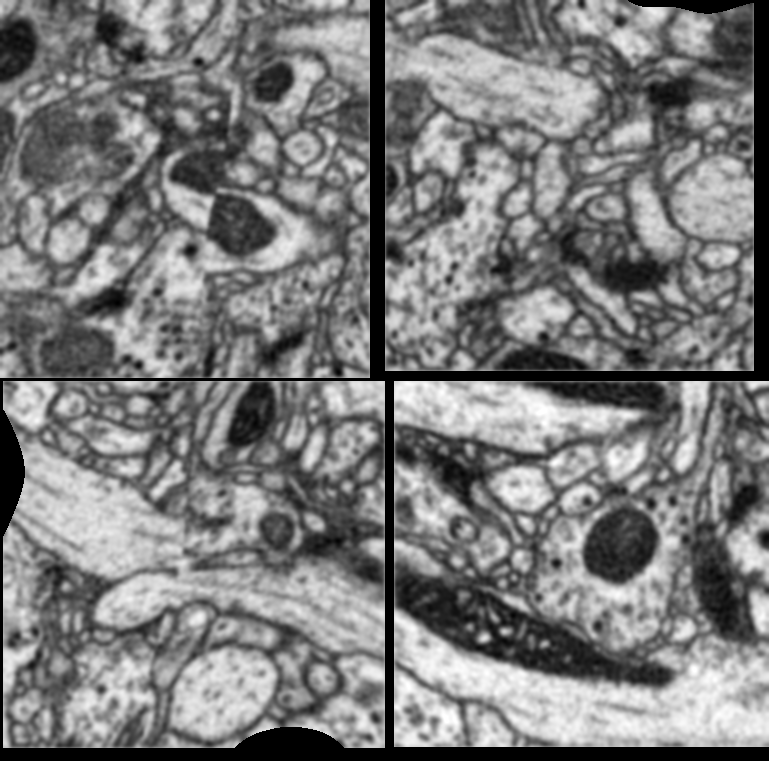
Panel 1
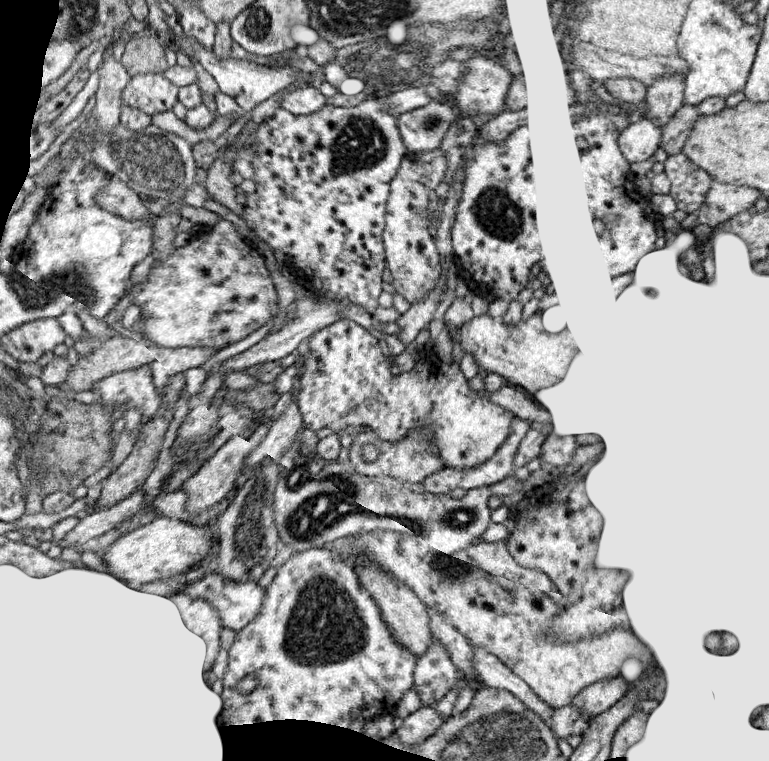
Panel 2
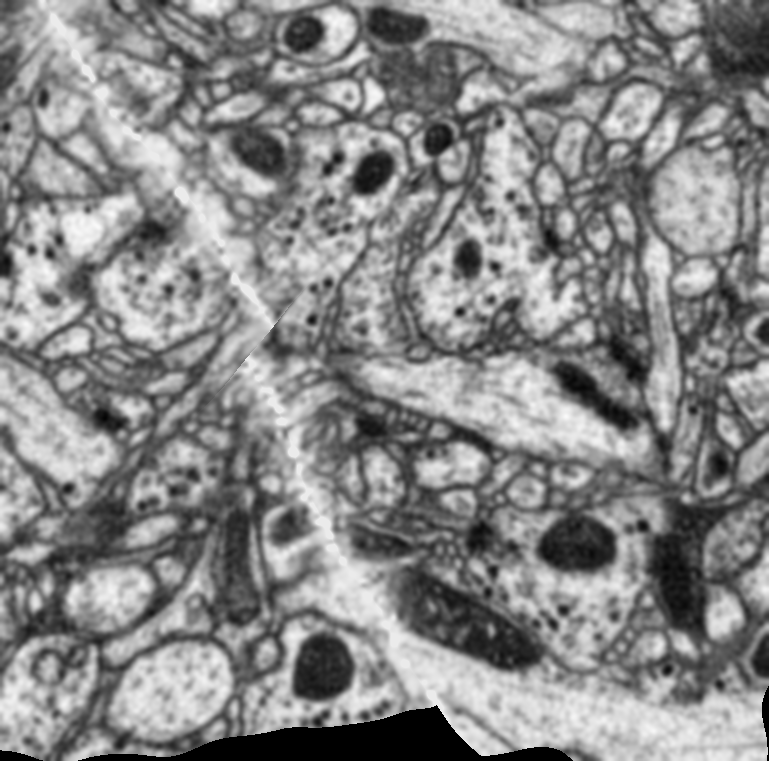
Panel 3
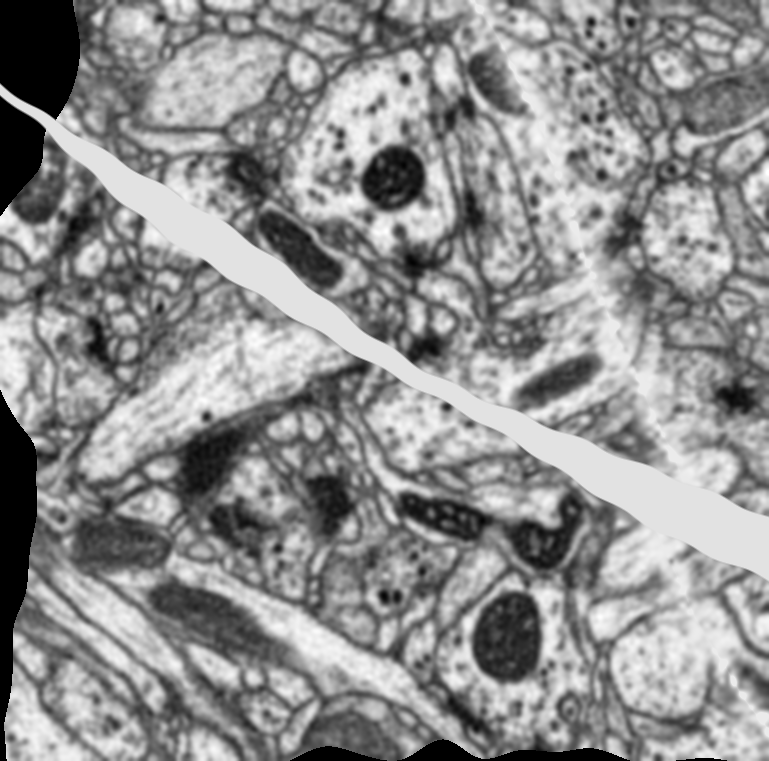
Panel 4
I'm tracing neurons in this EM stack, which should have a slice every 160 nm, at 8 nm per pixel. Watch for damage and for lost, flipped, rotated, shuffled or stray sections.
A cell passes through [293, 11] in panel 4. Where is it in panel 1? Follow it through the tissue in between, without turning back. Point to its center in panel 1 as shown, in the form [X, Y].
[551, 178]

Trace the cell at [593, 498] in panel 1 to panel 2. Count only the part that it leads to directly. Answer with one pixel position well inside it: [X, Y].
[558, 447]

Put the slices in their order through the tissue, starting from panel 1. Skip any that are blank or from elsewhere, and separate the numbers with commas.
1, 3, 2, 4

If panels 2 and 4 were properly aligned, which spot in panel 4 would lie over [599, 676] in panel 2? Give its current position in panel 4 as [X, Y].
[251, 673]

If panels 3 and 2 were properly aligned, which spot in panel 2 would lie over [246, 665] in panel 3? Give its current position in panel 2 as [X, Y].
[242, 619]

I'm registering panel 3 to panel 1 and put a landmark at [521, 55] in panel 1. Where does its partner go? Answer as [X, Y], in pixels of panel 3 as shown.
[563, 17]

